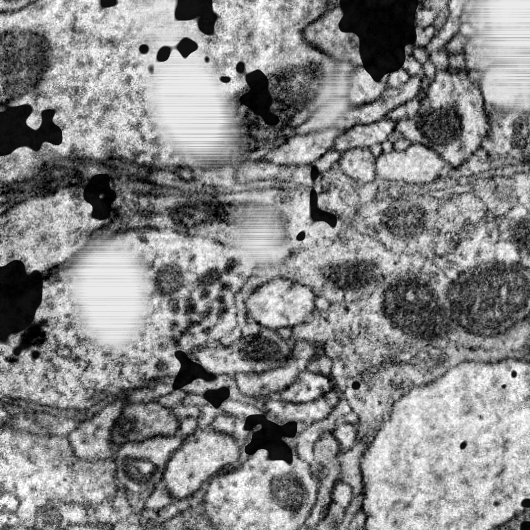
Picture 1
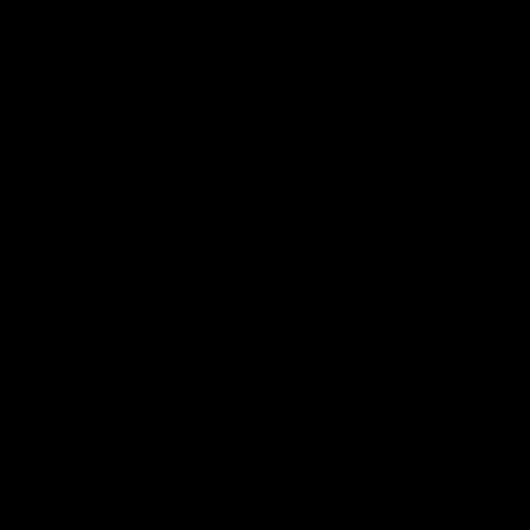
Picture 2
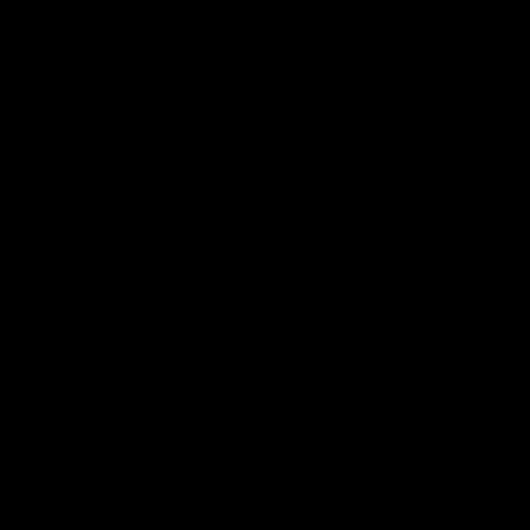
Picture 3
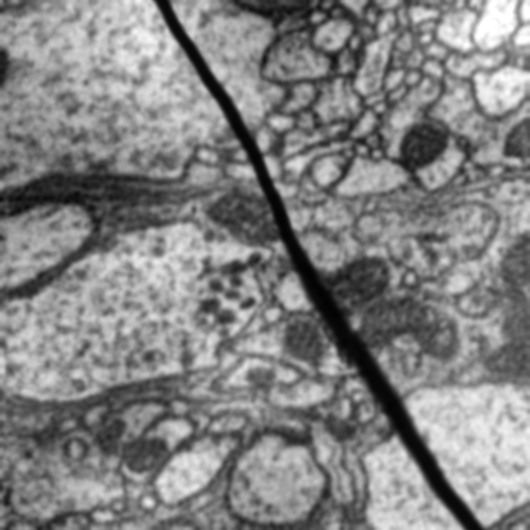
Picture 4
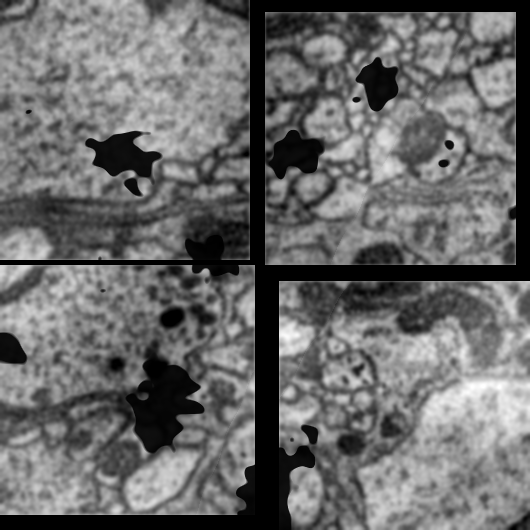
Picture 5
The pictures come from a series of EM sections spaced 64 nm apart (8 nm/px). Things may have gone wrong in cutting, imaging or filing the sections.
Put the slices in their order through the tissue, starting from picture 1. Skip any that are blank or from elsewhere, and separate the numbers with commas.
1, 4, 5

